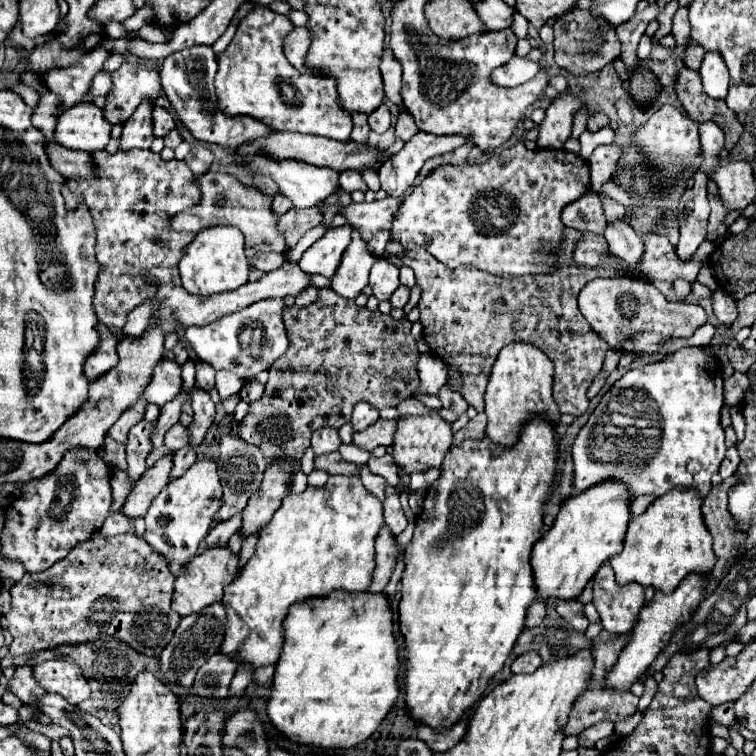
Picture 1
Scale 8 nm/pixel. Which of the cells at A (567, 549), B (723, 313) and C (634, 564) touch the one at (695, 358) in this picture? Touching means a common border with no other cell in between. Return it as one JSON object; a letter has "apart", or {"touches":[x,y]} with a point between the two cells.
{"A":{"touches":[608,480]},"B":"apart","C":{"touches":[681,487]}}

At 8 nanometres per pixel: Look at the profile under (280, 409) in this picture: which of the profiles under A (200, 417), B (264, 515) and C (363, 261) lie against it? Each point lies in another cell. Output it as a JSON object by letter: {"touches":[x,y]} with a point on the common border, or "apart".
{"A":"apart","B":{"touches":[285,458]},"C":{"touches":[341,295]}}

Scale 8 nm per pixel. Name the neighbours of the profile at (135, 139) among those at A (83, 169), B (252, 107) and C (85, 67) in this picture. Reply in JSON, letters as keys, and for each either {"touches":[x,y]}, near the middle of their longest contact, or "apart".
{"A":"apart","B":"apart","C":"apart"}

